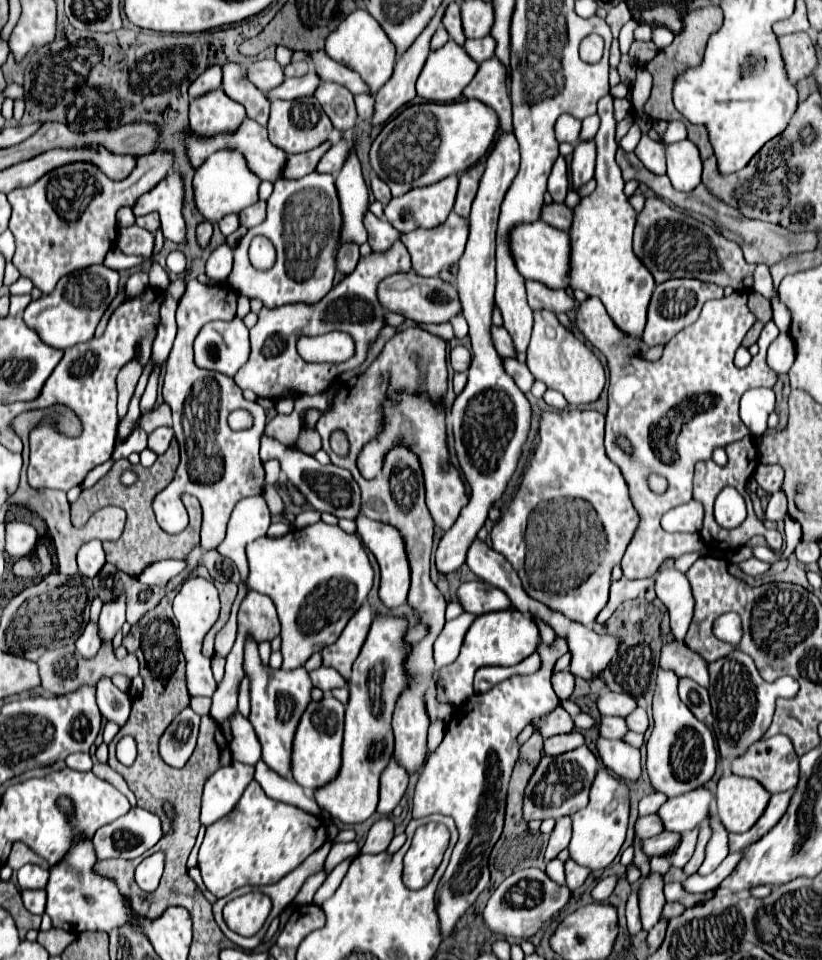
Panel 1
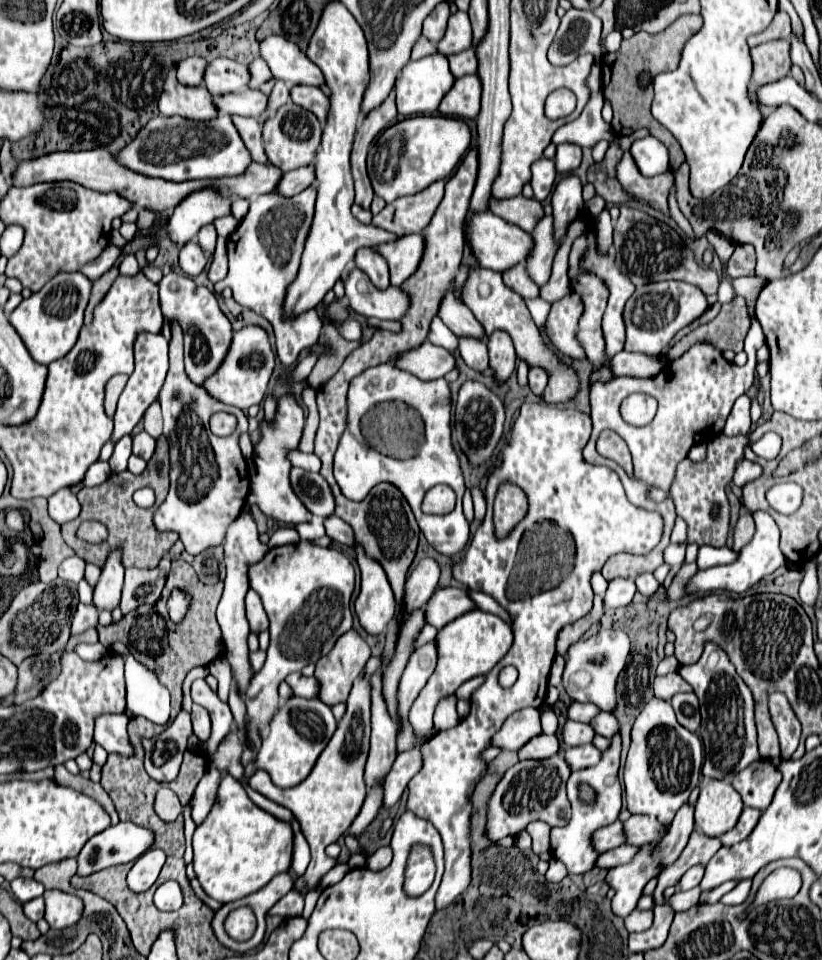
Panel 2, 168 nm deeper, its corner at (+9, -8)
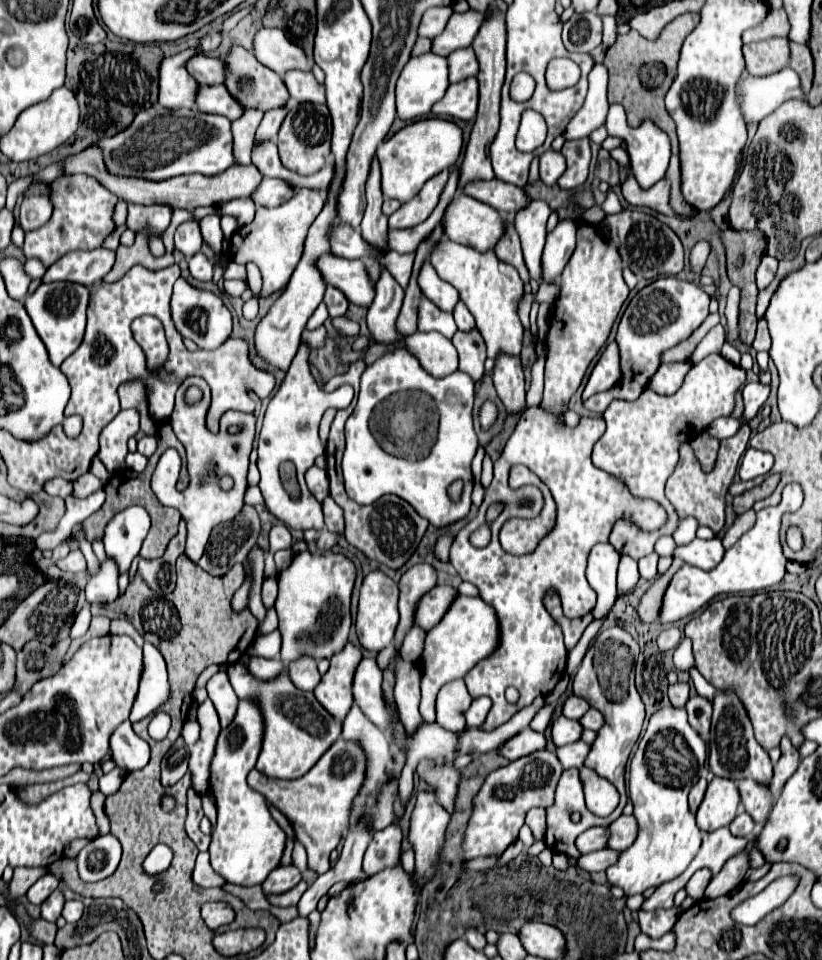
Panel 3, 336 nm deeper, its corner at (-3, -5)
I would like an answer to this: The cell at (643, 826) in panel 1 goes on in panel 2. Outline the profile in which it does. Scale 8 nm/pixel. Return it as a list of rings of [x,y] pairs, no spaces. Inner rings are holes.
[[[614,821],[612,825],[600,827],[594,831],[592,835],[592,847],[594,851],[602,853],[602,851],[610,851],[618,845],[624,845],[624,837],[622,837],[622,821]]]

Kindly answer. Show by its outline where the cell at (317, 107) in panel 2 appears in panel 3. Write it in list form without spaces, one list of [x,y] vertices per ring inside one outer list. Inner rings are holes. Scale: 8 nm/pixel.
[[[292,70],[284,74],[284,84],[288,86],[288,92],[298,102],[314,102],[314,104],[326,104],[324,86],[316,82],[312,72],[300,72]]]

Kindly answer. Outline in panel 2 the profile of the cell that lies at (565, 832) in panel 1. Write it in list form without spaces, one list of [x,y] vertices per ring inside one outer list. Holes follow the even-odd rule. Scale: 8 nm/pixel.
[[[530,821],[530,825],[526,825],[526,831],[532,837],[532,851],[536,855],[548,851],[548,847],[550,847],[550,825],[546,825],[542,821]]]

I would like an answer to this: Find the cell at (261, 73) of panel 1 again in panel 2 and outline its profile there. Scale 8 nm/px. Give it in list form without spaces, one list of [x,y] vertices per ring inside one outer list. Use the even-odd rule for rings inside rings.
[[[218,57],[206,65],[204,71],[204,87],[216,97],[222,93],[232,93],[232,91],[242,91],[246,87],[246,81],[250,79],[250,73],[246,65]]]

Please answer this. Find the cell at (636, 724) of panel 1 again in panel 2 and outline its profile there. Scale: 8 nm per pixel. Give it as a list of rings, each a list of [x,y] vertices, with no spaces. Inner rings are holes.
[[[598,713],[598,715],[594,717],[594,721],[590,721],[590,725],[592,725],[592,729],[594,729],[596,735],[608,737],[608,739],[610,739],[614,733],[620,731],[620,723],[618,723],[618,719],[616,719],[612,713]]]

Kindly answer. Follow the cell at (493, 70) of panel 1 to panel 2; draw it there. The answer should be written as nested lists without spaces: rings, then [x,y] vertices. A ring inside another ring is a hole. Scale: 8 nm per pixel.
[[[478,75],[460,77],[454,81],[452,89],[440,101],[438,111],[446,117],[476,119],[480,109],[480,91],[482,91],[482,83]]]

